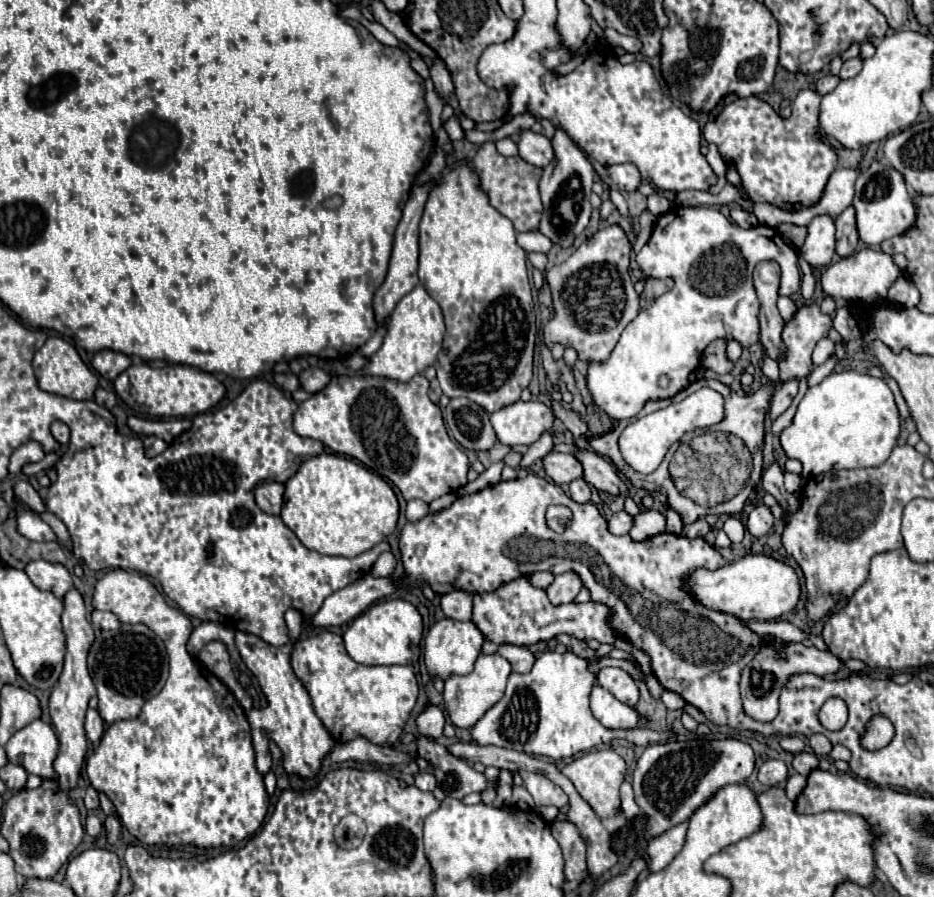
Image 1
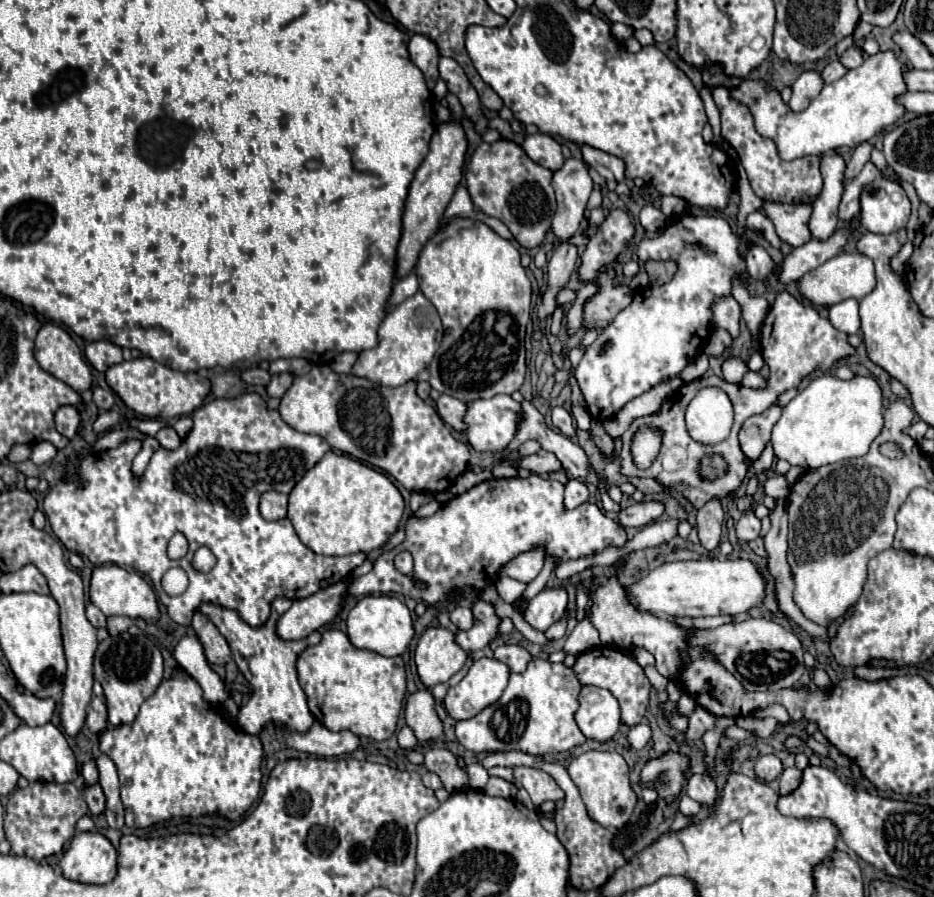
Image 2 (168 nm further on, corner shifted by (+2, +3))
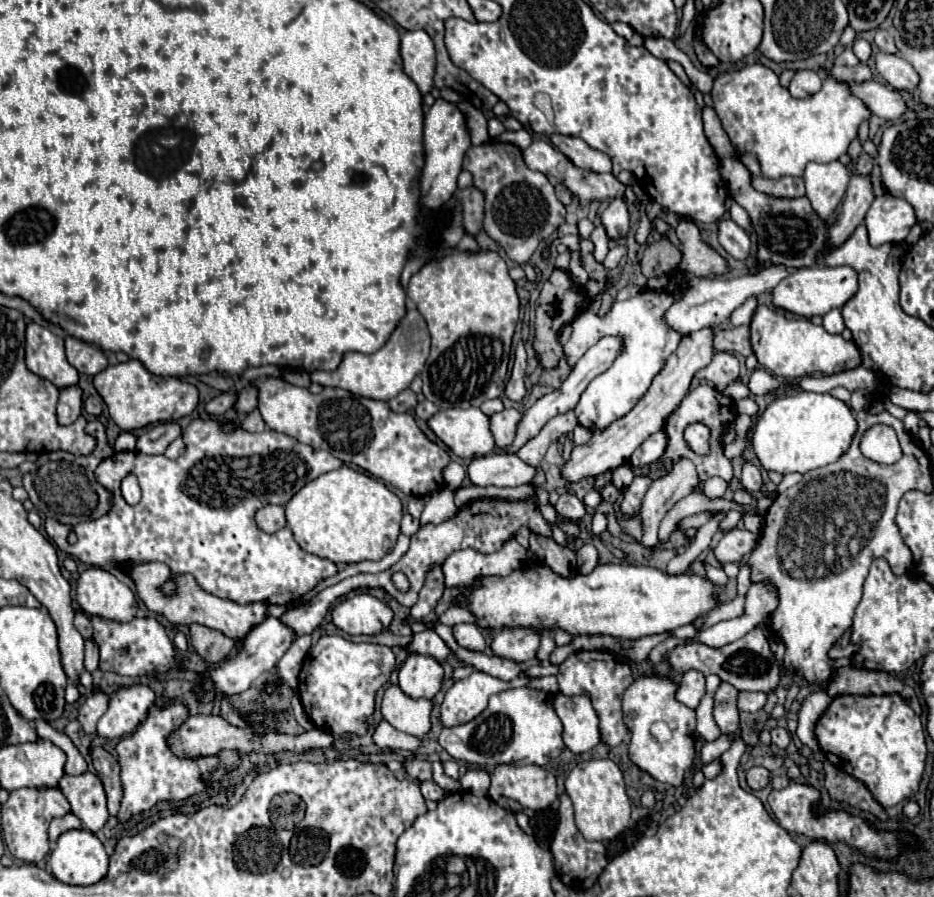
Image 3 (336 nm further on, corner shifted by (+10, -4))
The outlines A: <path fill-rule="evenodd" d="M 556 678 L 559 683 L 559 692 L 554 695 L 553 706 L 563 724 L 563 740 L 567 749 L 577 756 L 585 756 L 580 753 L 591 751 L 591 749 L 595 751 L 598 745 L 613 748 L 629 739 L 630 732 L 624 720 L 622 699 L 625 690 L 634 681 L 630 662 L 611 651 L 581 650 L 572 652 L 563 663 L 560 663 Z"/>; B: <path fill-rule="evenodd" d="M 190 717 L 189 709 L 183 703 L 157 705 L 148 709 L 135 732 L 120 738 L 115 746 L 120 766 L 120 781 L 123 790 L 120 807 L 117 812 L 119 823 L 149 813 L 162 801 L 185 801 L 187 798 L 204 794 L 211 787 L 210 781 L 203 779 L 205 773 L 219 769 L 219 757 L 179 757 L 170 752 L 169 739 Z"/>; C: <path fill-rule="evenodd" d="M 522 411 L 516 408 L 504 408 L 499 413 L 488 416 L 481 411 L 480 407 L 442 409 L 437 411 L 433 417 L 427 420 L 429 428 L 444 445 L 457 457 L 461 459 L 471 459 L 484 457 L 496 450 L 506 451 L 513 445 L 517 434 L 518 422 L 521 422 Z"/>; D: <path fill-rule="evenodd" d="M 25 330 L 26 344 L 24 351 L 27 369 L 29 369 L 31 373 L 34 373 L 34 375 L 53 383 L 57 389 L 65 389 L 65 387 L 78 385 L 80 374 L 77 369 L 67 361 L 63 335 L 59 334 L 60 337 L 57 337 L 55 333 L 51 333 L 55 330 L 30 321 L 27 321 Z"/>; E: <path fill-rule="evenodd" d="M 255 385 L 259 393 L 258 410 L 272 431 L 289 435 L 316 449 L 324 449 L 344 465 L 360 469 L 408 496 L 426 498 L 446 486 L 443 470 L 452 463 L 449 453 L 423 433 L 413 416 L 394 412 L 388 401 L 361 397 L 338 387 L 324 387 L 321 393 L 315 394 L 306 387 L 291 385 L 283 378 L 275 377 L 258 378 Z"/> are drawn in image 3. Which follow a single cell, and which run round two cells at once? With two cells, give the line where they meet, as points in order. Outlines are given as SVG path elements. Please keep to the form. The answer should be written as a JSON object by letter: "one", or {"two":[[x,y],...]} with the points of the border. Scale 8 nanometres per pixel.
{"A":{"two":[[559,692],[568,695],[584,694],[588,698],[597,715],[601,744]]},"B":"one","C":{"two":[[490,416],[489,428],[497,448]]},"D":"one","E":"one"}

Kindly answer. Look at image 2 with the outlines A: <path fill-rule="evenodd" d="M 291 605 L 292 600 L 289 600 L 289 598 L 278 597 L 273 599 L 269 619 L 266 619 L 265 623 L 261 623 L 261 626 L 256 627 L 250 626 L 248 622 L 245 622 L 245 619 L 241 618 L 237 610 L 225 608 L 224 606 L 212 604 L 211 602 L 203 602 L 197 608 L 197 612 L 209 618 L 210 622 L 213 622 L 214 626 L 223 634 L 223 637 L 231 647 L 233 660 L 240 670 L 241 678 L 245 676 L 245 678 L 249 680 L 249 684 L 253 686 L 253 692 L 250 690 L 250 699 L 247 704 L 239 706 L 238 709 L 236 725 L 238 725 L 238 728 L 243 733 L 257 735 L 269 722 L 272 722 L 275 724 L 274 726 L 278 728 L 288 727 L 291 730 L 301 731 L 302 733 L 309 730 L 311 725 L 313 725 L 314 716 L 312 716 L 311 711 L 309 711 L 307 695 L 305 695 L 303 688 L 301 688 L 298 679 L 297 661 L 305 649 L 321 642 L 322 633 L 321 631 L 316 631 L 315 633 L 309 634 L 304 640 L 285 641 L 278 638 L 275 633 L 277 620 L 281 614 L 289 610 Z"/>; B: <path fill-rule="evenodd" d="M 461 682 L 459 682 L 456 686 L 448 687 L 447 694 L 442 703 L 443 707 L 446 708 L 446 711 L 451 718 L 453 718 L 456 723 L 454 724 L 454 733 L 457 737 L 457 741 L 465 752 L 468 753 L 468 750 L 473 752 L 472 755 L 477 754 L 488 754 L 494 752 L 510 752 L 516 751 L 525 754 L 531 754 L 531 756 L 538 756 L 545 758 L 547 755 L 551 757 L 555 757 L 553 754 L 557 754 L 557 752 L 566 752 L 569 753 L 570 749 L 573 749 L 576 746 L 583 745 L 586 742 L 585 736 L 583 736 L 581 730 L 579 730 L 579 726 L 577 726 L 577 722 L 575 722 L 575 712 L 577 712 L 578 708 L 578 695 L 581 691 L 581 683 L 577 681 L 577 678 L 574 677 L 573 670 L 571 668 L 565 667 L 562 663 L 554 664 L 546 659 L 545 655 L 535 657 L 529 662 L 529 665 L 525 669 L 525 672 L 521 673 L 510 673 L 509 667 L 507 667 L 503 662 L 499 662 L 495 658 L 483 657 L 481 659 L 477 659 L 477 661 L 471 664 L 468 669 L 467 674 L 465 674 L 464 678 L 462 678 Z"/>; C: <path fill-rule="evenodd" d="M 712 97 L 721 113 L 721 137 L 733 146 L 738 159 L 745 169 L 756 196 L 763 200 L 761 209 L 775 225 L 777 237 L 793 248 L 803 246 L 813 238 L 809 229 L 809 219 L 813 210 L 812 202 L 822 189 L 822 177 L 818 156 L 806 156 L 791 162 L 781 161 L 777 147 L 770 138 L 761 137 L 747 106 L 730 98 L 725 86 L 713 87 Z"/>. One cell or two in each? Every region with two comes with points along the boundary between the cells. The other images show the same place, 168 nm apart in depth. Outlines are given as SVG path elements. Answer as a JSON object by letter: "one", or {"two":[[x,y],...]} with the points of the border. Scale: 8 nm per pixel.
{"A":"one","B":{"two":[[510,673],[506,686],[493,703],[471,717],[456,721]]},"C":{"two":[[763,201],[807,202],[811,204]]}}

